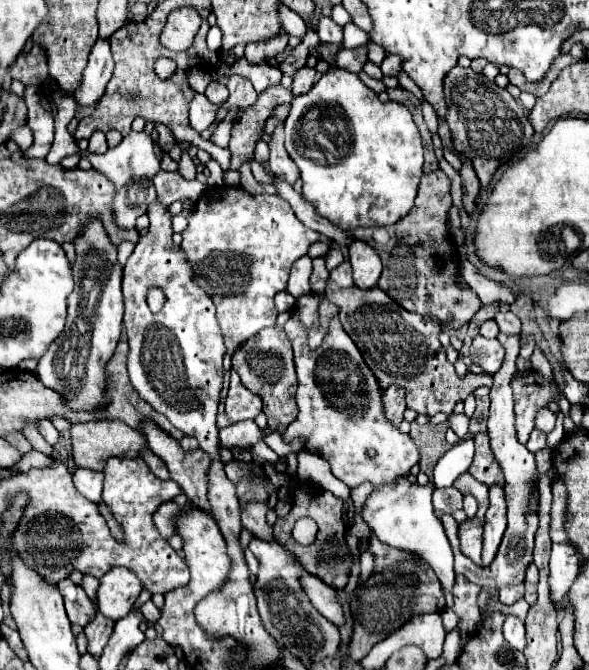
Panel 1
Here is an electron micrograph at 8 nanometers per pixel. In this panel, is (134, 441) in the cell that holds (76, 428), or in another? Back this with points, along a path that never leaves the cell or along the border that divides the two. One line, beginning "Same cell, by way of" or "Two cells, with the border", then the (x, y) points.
Same cell, by way of (101, 441)

